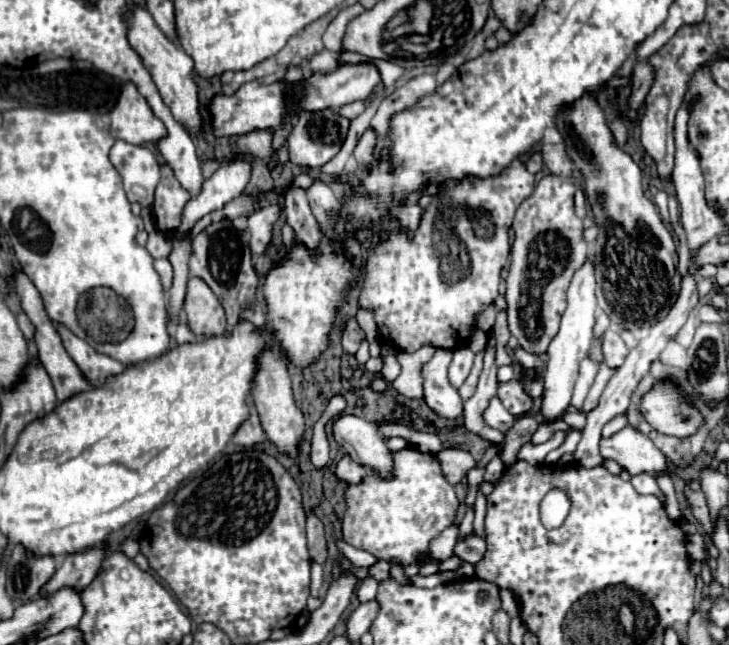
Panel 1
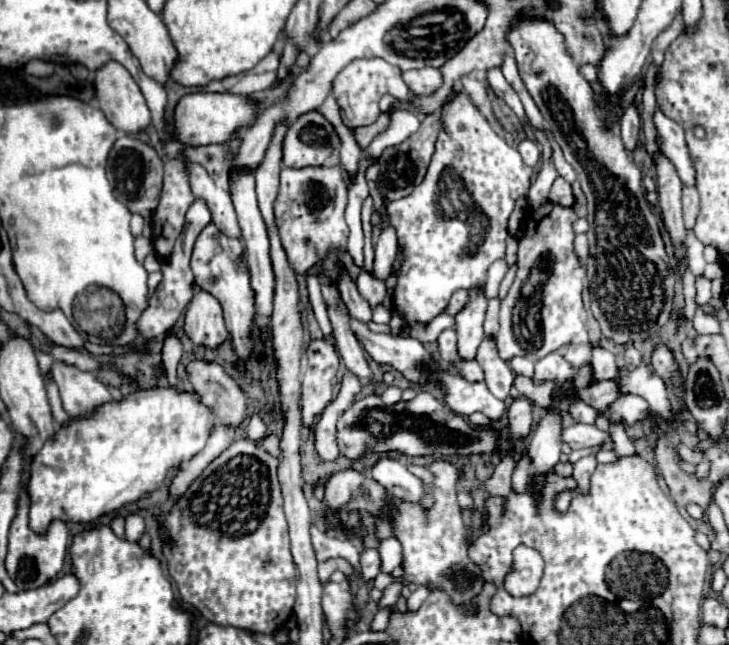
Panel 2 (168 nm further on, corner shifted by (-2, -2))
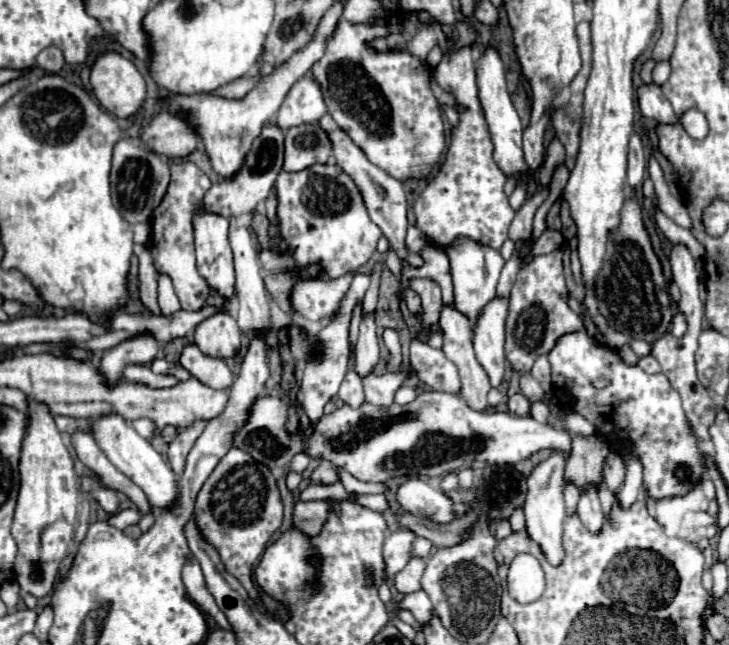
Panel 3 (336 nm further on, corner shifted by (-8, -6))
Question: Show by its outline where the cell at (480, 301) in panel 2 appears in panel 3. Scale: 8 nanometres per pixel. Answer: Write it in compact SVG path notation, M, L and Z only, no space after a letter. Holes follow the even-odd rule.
M469 239L455 241L447 249L447 255L451 259L451 275L453 275L453 285L455 285L455 307L463 315L469 315L469 321L473 327L473 323L477 323L477 315L481 315L481 307L485 307L489 299L495 299L495 287L497 287L505 261L499 251L485 247L485 245L477 245Z

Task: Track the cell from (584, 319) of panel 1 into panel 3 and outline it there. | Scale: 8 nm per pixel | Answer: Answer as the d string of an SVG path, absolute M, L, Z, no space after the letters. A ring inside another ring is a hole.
M555 451L553 455L549 455L545 461L537 463L531 471L531 475L527 477L527 499L525 499L525 527L527 533L531 535L531 539L535 543L541 545L545 557L549 559L551 565L559 565L563 559L563 545L561 545L561 533L563 533L563 519L565 519L565 499L563 499L563 491L565 491L565 465L567 465L567 457L561 455L559 451Z

